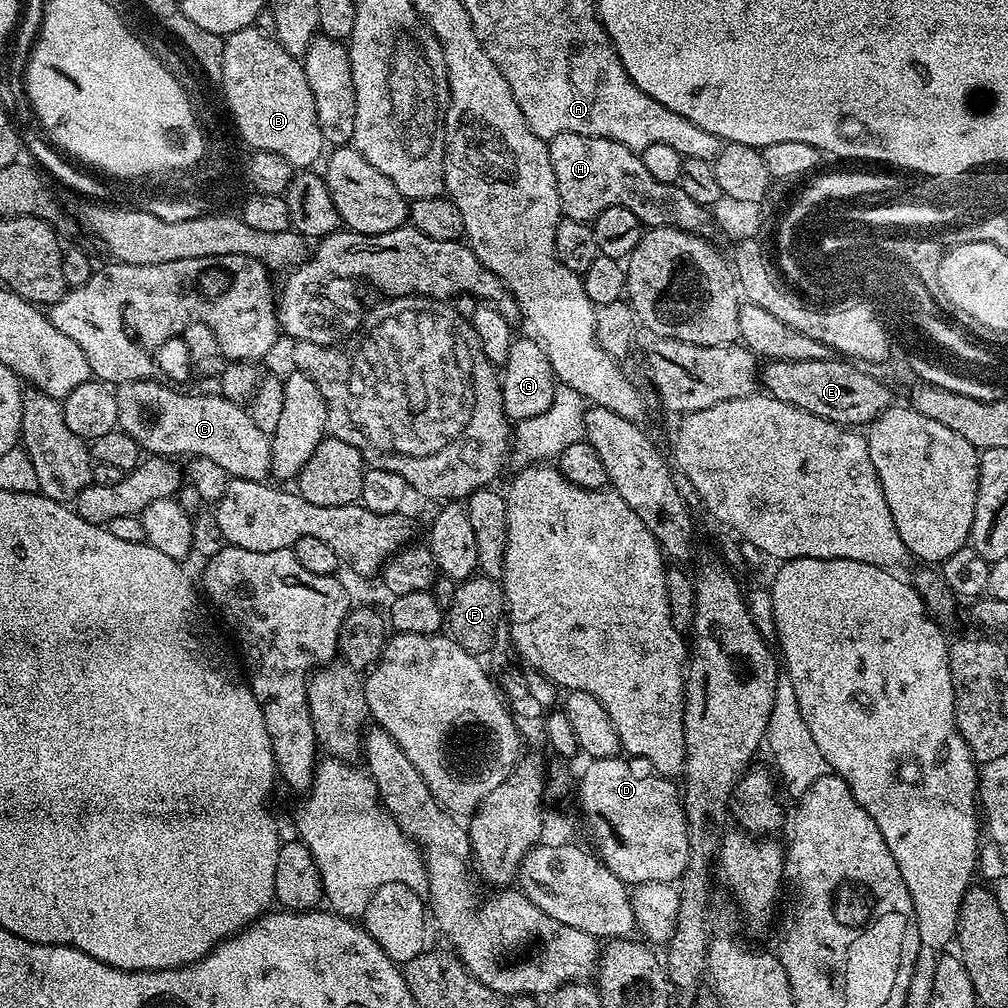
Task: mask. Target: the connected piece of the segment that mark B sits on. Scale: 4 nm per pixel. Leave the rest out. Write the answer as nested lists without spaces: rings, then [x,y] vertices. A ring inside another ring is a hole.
[[[243,28],[223,37],[225,49],[222,61],[222,86],[232,103],[236,118],[244,134],[256,148],[280,154],[296,170],[308,170],[320,155],[326,152],[322,130],[318,126],[318,110],[314,106],[314,94],[310,94],[310,82],[306,82],[303,63],[292,56],[271,35],[258,29]]]

